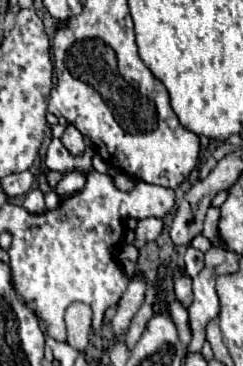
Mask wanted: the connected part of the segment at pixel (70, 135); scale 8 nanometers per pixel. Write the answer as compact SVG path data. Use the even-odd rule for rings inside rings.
M69 124L69 126L65 128L65 132L63 132L63 136L61 136L61 142L63 142L63 146L65 146L71 154L83 154L83 150L85 150L83 134L81 134L73 124Z

